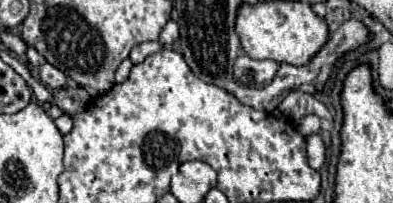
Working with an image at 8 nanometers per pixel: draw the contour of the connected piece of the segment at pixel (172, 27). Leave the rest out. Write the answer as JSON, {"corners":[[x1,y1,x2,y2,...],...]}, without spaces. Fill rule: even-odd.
{"corners":[[168,21,166,27,160,31,160,45,172,45,178,39,178,25,174,21]]}

